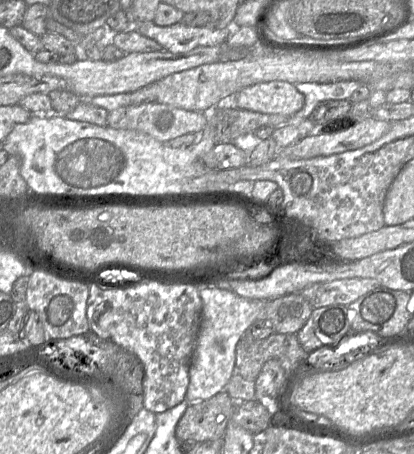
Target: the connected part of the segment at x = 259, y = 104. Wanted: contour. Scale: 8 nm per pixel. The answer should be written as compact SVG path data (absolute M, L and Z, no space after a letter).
M287 81L261 82L243 88L234 96L237 108L293 116L304 106L305 97Z

